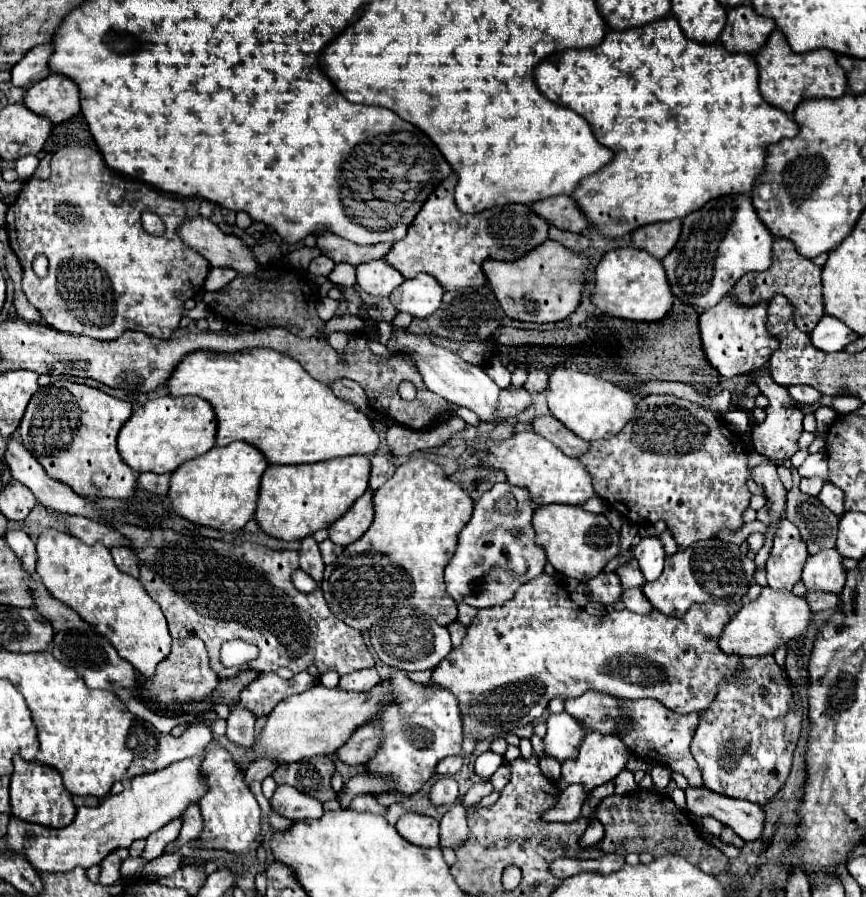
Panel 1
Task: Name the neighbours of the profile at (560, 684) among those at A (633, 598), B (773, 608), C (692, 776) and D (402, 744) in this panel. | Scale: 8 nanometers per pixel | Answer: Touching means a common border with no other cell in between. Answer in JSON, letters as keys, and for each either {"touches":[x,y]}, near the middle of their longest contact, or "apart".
{"A":{"touches":[638,612]},"B":{"touches":[722,633]},"C":{"touches":[662,704]},"D":{"touches":[457,701]}}

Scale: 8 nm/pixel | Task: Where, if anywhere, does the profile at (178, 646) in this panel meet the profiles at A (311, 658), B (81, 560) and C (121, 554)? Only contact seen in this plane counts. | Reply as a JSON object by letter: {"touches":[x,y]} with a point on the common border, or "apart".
{"A":{"touches":[206,650]},"B":{"touches":[158,663]},"C":"apart"}

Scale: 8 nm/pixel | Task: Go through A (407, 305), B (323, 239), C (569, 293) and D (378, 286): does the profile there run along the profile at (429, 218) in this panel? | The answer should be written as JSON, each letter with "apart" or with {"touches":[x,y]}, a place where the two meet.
{"A":{"touches":[432,276]},"B":{"touches":[388,251]},"C":{"touches":[507,260]},"D":{"touches":[395,267]}}

